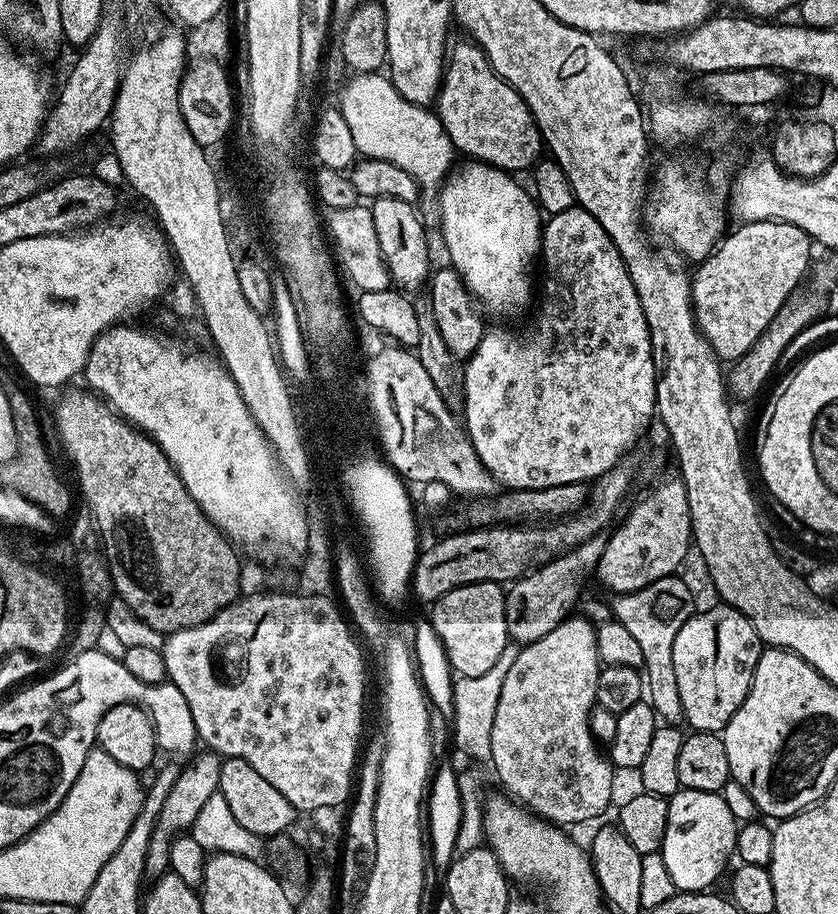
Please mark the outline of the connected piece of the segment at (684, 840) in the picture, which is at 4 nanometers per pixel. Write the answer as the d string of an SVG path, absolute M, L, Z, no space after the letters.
M681 788L668 800L668 817L666 818L666 838L664 839L664 861L666 870L670 870L670 878L674 878L674 886L682 892L702 892L711 889L712 883L729 867L728 859L733 859L736 850L736 834L738 821L730 814L730 806L726 806L723 795L719 792L703 792Z

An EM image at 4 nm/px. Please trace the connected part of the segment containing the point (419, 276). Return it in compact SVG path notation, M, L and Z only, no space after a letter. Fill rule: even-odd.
M378 198L371 201L374 214L374 231L378 233L378 246L388 261L388 275L391 283L405 293L415 293L415 288L423 289L430 280L428 268L428 232L416 213L417 205L402 202L398 198Z

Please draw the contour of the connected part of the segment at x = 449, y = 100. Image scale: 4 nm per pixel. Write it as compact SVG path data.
M463 39L457 44L455 41L447 53L444 81L434 111L457 153L465 152L465 157L504 172L527 173L542 156L538 126L526 102L493 70L484 51L471 39Z

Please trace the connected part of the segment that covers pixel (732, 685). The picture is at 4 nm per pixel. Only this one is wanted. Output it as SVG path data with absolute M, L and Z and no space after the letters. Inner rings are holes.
M723 602L717 605L717 608L708 608L705 612L697 611L686 622L686 626L678 630L678 638L674 638L674 675L678 677L678 694L682 694L683 719L689 724L687 727L697 732L720 734L730 718L734 718L738 706L742 706L750 690L762 651L762 641L754 626L737 608L730 608Z

